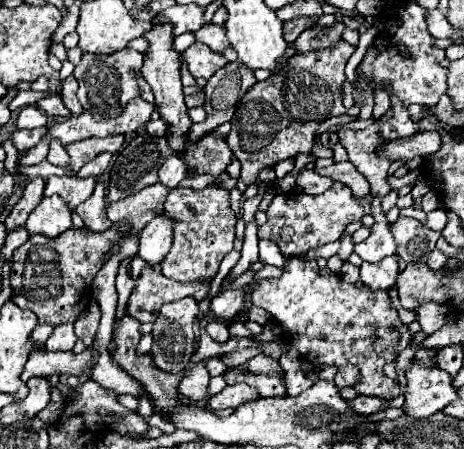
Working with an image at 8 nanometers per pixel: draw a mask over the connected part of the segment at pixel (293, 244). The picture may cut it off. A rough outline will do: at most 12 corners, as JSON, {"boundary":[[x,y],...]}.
{"boundary":[[335,181],[321,195],[277,195],[259,239],[285,257],[337,241],[371,213]]}

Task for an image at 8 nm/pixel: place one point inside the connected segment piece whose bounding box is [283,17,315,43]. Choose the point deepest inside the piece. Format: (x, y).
(291, 31)

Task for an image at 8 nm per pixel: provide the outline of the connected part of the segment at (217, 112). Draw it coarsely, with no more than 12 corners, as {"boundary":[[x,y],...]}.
{"boundary":[[239,59],[205,85],[207,119],[191,127],[189,145],[231,121],[255,83]]}

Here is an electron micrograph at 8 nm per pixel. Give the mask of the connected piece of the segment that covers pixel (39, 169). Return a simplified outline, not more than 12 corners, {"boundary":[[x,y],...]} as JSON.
{"boundary":[[18,160],[17,169],[32,179],[47,179],[52,175],[77,177],[76,172],[44,160],[33,166],[23,166]]}

